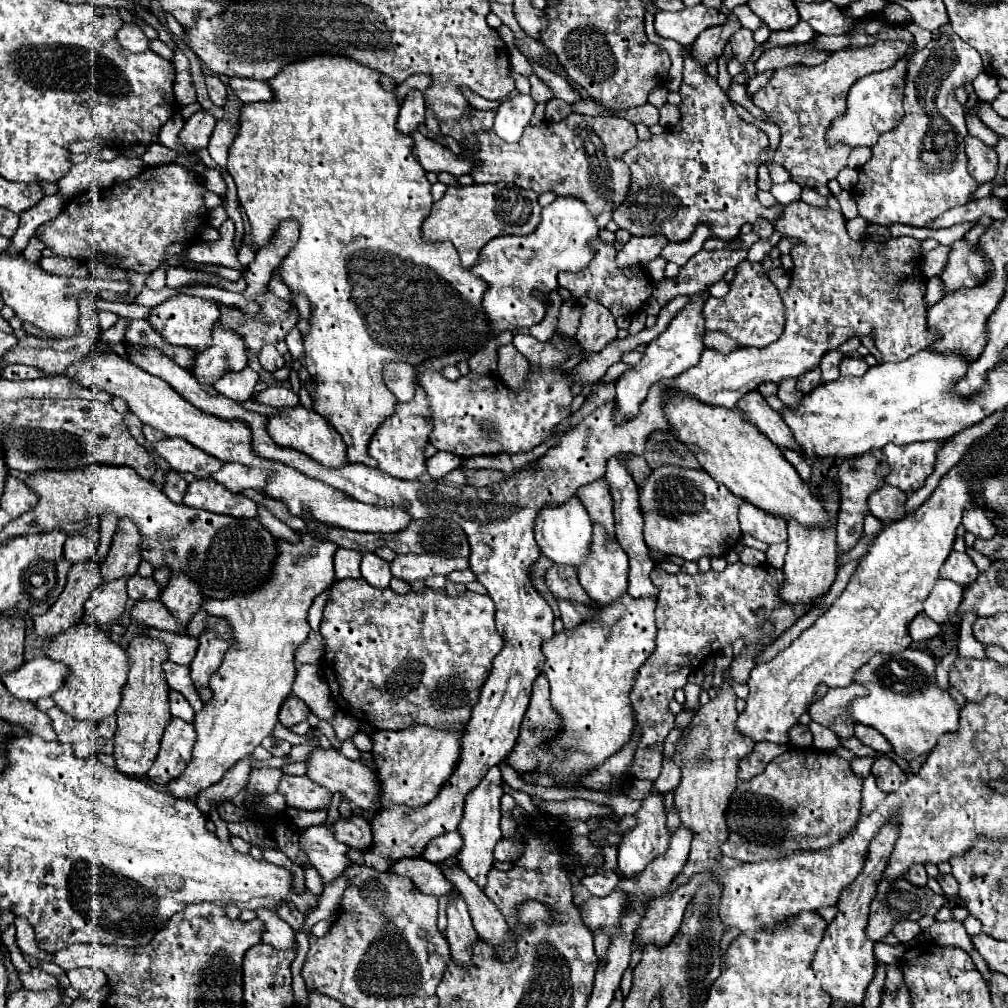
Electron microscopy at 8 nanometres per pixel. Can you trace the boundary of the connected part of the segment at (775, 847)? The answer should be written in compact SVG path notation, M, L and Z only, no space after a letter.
M791 748L771 760L763 774L751 780L737 780L737 788L725 810L729 838L723 842L721 852L723 856L735 858L739 862L761 862L785 858L795 850L829 848L855 828L861 810L861 788L863 778L851 770L849 760L833 752L817 752L815 748Z

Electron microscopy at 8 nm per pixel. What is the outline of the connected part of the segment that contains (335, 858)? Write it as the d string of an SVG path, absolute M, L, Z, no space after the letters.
M341 794L333 796L331 808L327 812L329 814L327 822L321 826L311 826L311 828L303 830L301 838L299 838L299 848L307 854L311 864L323 876L323 882L331 882L335 876L339 876L343 870L347 870L353 864L349 858L351 846L337 842L331 832L331 824L339 816L339 810L337 810L339 798L341 798Z

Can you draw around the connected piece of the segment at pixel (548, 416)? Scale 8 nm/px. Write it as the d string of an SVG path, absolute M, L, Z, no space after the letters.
M515 334L513 344L523 356L527 356L533 370L519 392L507 388L499 378L479 376L473 372L455 382L443 378L435 370L425 370L419 376L419 384L427 394L431 410L431 444L437 450L445 450L461 458L499 452L515 454L519 450L525 452L545 442L551 430L571 414L569 404L573 394L565 376L557 372L559 362L565 362L567 356L563 356L563 352L555 352L551 344L539 342L529 334Z

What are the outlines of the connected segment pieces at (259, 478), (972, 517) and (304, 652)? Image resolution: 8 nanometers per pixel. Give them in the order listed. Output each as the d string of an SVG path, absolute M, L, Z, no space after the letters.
M223 464L211 478L231 492L259 488L259 484L263 484L263 472L251 472L251 468L243 468L241 464Z
M969 508L963 512L963 526L967 532L973 532L977 538L991 538L995 536L995 528L985 516L981 508Z
M311 632L305 644L299 646L299 652L295 652L295 660L299 664L319 664L325 650L325 640L319 632Z

